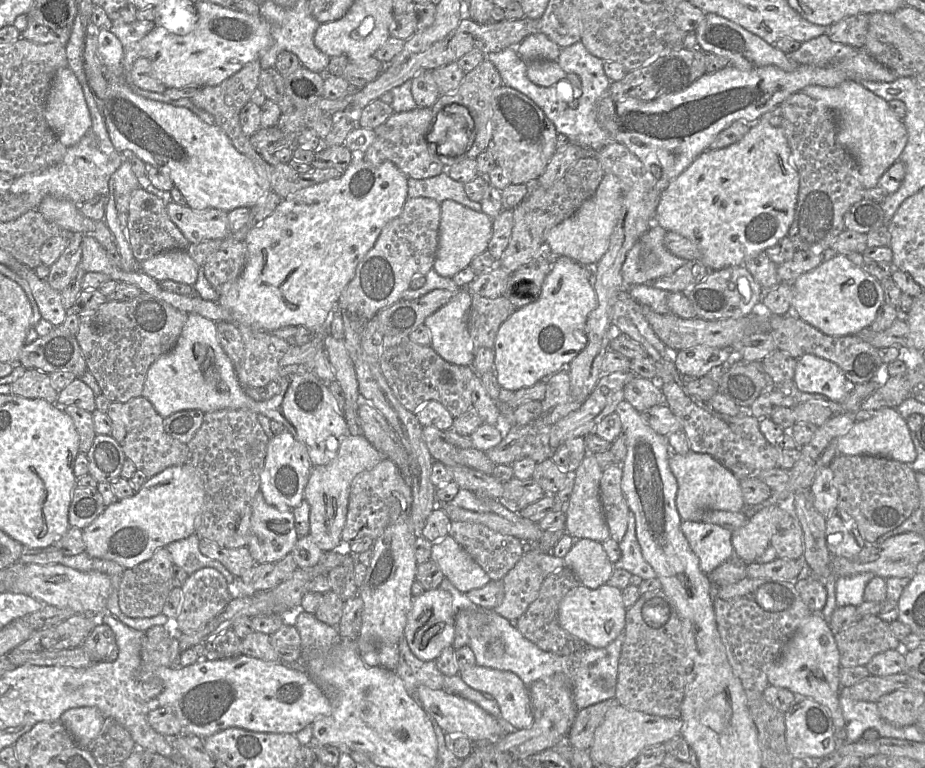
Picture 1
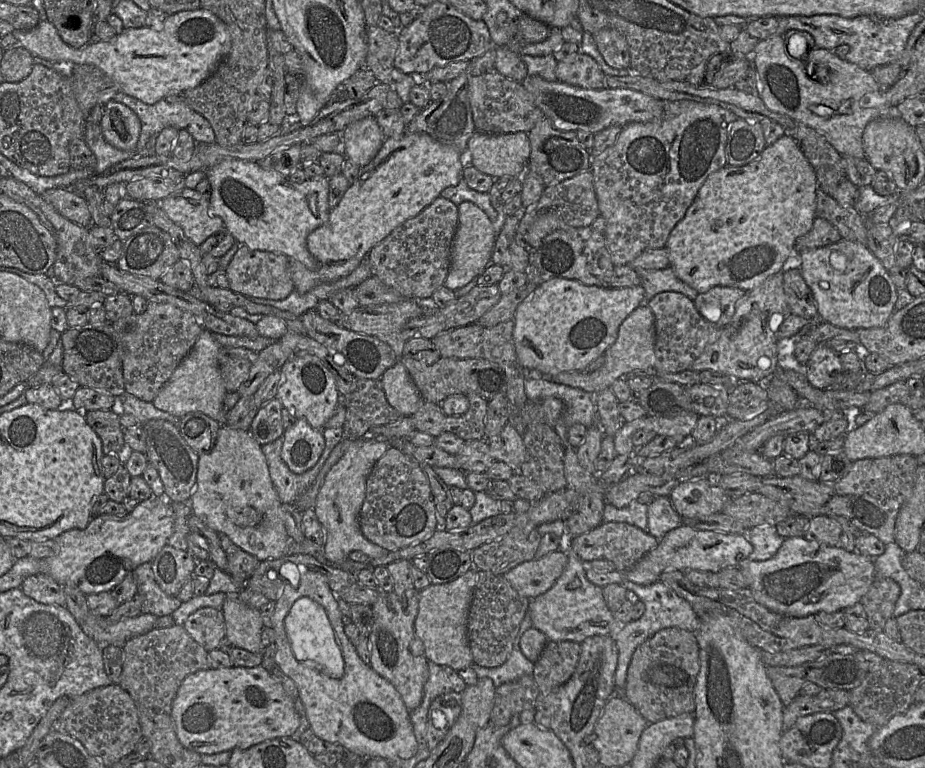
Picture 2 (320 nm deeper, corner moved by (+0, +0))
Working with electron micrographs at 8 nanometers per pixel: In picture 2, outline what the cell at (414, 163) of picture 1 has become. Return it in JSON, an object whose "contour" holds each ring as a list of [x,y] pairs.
{"contour":[[[492,46],[483,55],[470,60],[467,69],[448,82],[447,95],[441,100],[431,101],[421,109],[420,113],[406,125],[405,134],[426,133],[442,144],[450,145],[461,153],[465,152],[468,140],[476,131],[469,101],[469,81],[475,76],[495,71],[496,48]]]}

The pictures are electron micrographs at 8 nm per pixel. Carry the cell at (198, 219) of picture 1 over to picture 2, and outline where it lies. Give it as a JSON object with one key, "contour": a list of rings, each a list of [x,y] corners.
{"contour":[[[195,189],[176,191],[163,198],[160,206],[197,246],[225,228],[223,220],[212,213],[209,200]]]}

